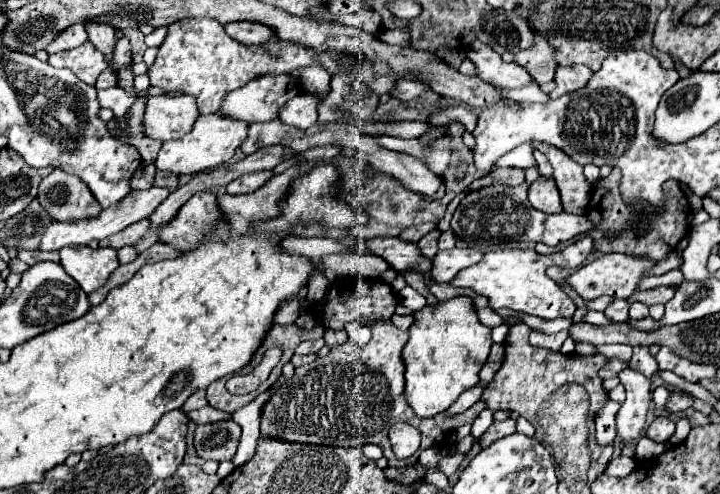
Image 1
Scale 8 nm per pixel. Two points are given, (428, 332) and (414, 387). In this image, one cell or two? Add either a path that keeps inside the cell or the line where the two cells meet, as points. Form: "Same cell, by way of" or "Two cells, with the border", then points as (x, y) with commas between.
Same cell, by way of (441, 354), (431, 381)

